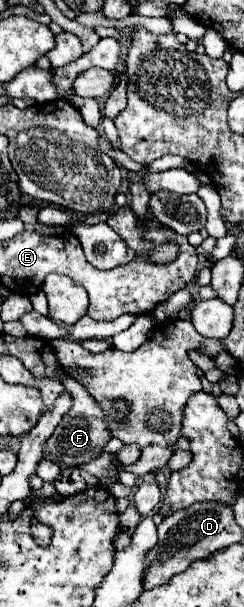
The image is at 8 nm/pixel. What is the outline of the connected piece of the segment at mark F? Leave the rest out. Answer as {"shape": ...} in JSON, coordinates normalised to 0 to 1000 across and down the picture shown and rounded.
{"shape":[[[254,626],[270,646],[287,646],[295,652],[295,672],[287,679],[254,689],[254,695],[230,702],[221,715],[197,722],[197,741],[213,751],[230,751],[238,764],[254,768],[320,768],[320,764],[352,764],[352,761],[377,761],[393,758],[443,725],[459,722],[451,718],[451,708],[434,705],[434,685],[410,672],[410,666],[393,666],[393,659],[352,646],[352,639],[336,639],[336,633],[320,633],[311,626]]]}

